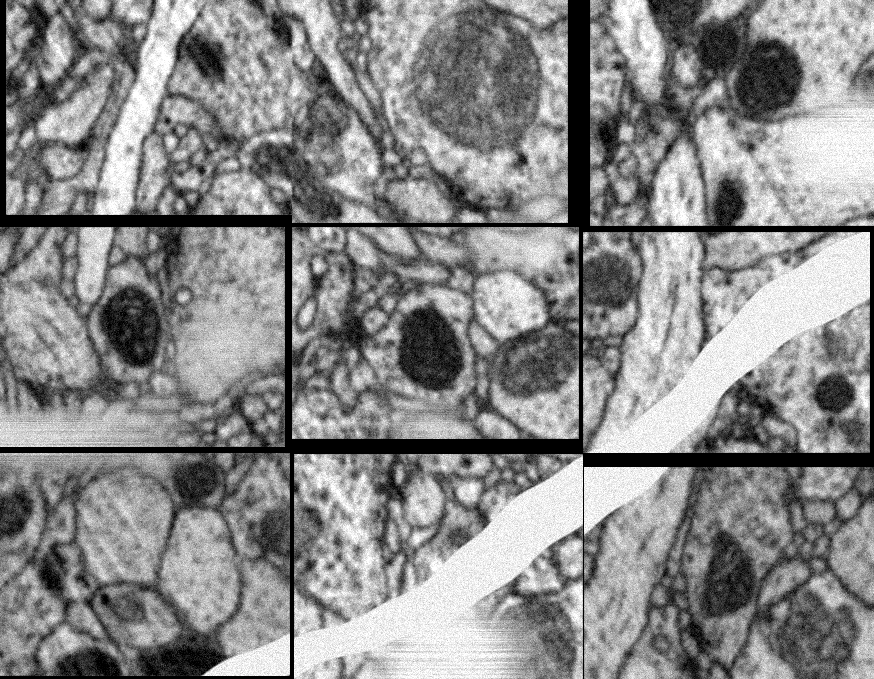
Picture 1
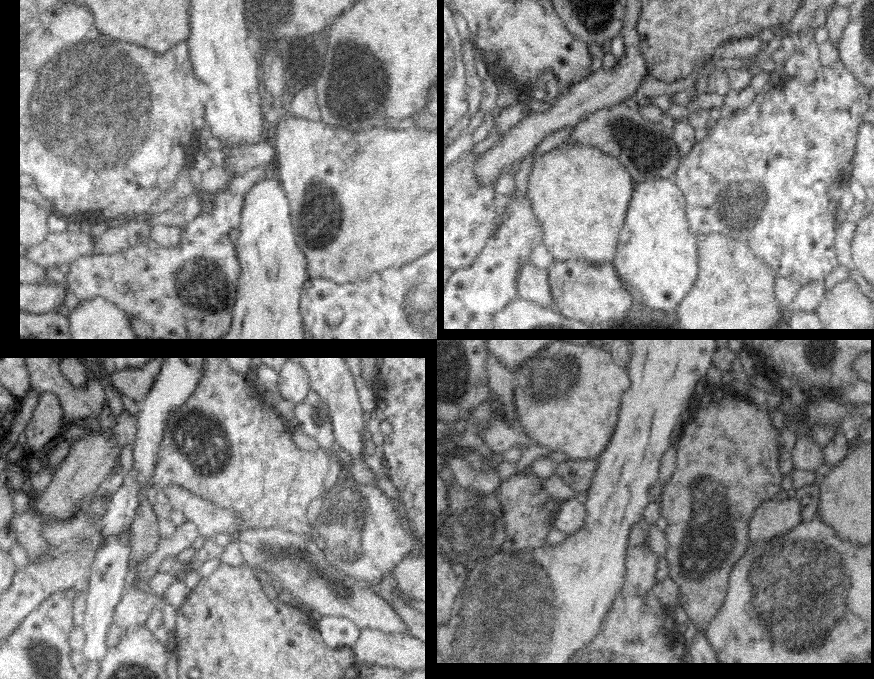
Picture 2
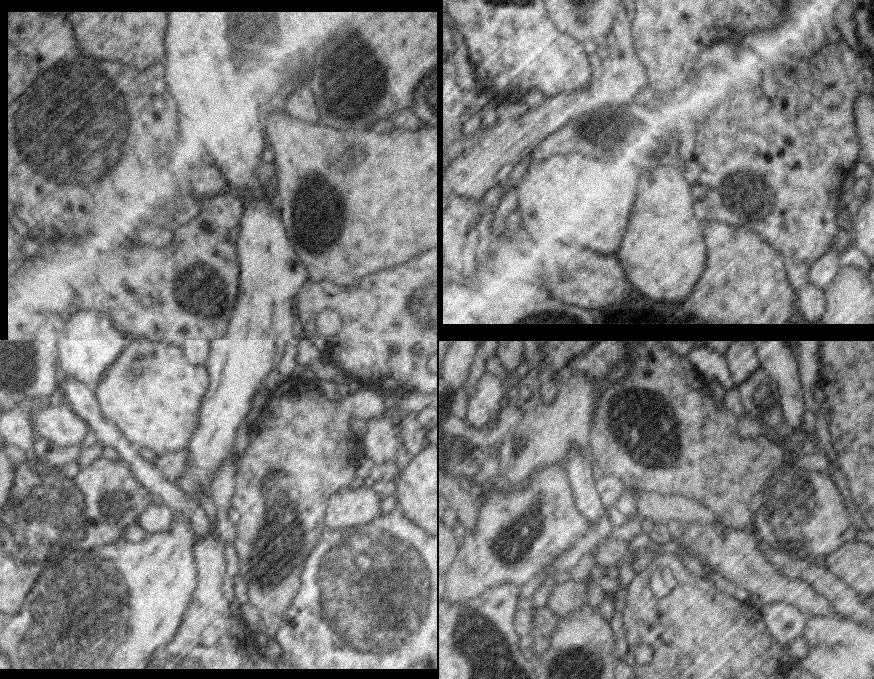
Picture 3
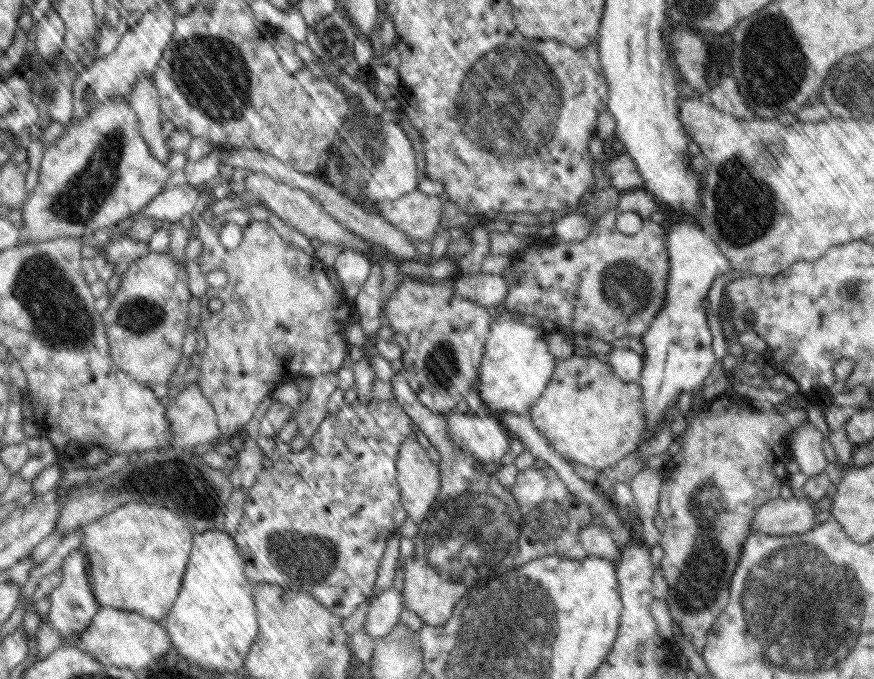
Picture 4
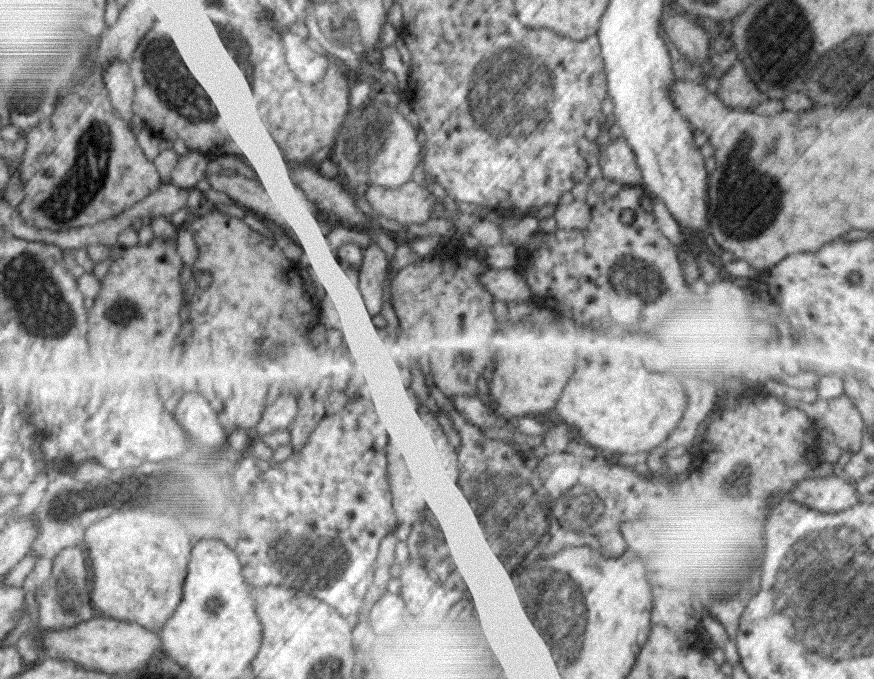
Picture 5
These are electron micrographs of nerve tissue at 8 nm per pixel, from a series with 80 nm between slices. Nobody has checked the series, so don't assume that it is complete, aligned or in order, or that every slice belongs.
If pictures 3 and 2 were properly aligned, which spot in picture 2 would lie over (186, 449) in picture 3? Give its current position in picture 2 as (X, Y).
(611, 451)

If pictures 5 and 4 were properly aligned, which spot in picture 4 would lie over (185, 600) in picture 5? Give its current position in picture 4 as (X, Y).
(185, 594)

